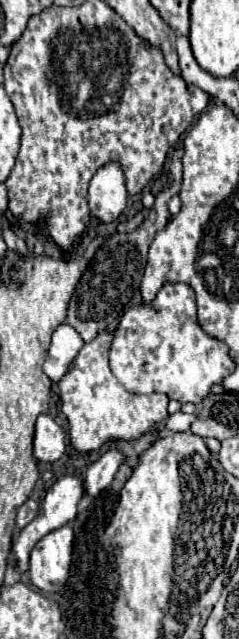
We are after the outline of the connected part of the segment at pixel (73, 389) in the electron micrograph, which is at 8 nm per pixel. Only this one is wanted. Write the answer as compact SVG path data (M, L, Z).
M103 331L79 351L75 367L59 381L63 413L67 415L69 421L71 445L77 451L85 453L97 451L109 439L119 441L137 439L145 431L149 431L155 423L169 417L167 413L169 398L165 393L143 395L123 389L123 385L111 373L109 351L111 351L111 333Z

